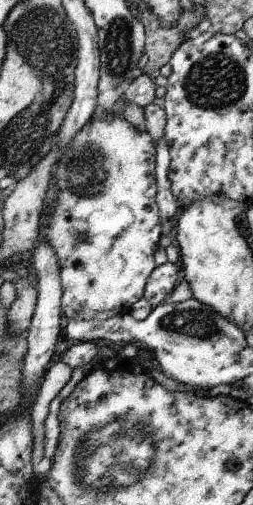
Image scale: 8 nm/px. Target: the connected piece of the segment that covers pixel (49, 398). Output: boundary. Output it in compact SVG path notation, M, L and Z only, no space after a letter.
M62 360L56 362L47 369L44 381L40 384L36 401L34 401L32 409L30 409L34 439L33 465L38 465L44 458L44 421L48 417L50 404L56 399L64 385L70 381L72 371L72 365L66 365Z

